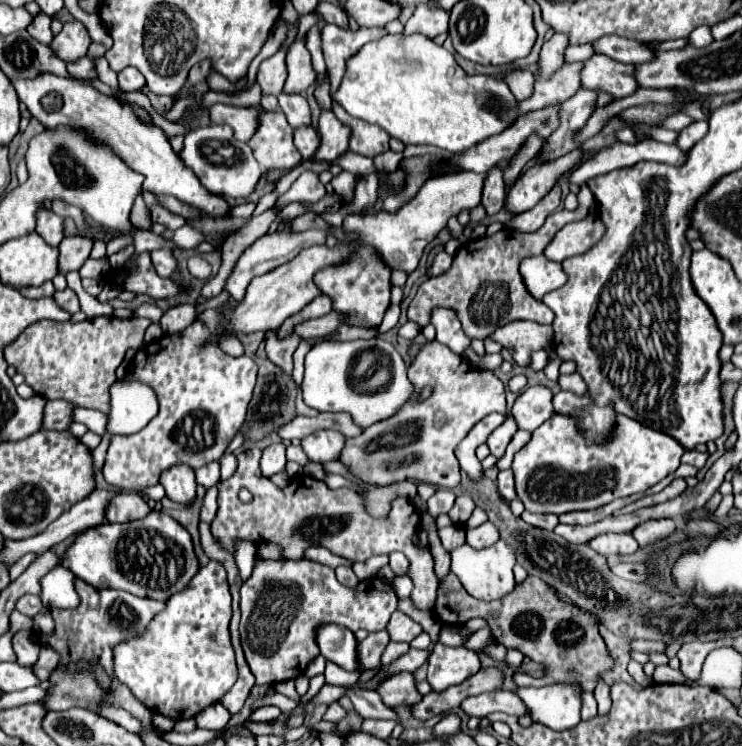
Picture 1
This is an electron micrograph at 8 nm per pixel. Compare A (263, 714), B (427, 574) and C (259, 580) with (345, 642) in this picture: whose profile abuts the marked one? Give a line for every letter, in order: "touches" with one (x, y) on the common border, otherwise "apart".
A: apart
B: apart
C: touches (331, 623)

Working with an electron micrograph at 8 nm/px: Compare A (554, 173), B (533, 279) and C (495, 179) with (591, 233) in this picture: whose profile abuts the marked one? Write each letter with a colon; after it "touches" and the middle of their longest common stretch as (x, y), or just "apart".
A: apart
B: touches (550, 259)
C: apart

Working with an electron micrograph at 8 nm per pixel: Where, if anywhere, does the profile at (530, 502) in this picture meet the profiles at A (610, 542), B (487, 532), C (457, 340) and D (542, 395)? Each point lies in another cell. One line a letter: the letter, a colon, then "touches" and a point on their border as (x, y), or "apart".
A: apart
B: apart
C: apart
D: touches (543, 422)

